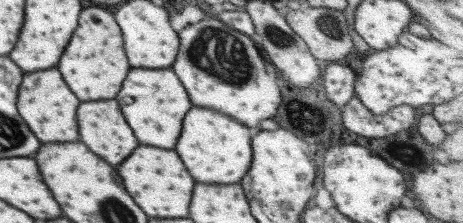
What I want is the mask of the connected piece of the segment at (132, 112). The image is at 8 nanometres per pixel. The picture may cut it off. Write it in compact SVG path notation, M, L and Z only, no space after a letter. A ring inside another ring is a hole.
M131 68L117 92L117 104L139 144L171 150L181 130L183 112L189 110L189 98L171 70L137 70Z

